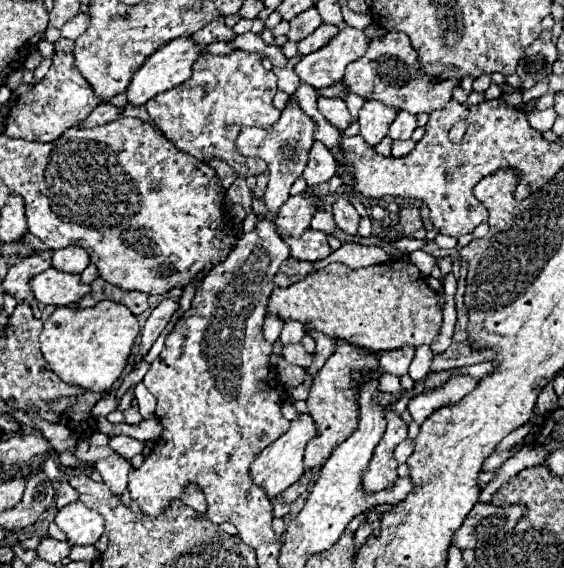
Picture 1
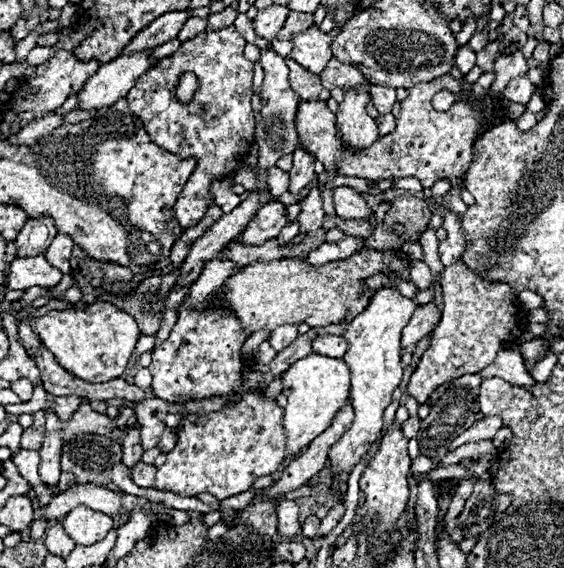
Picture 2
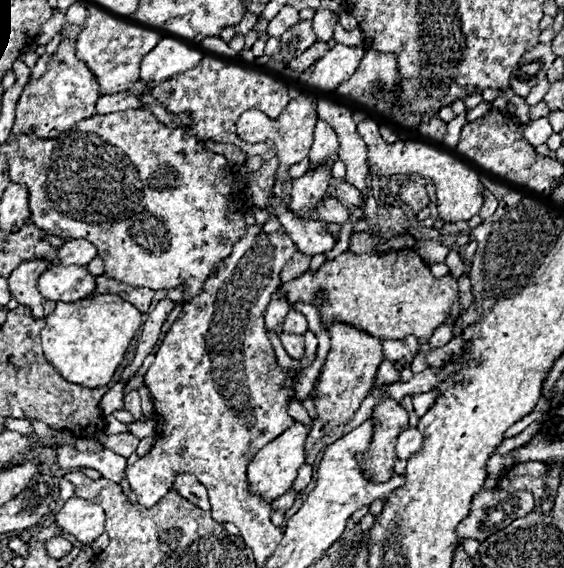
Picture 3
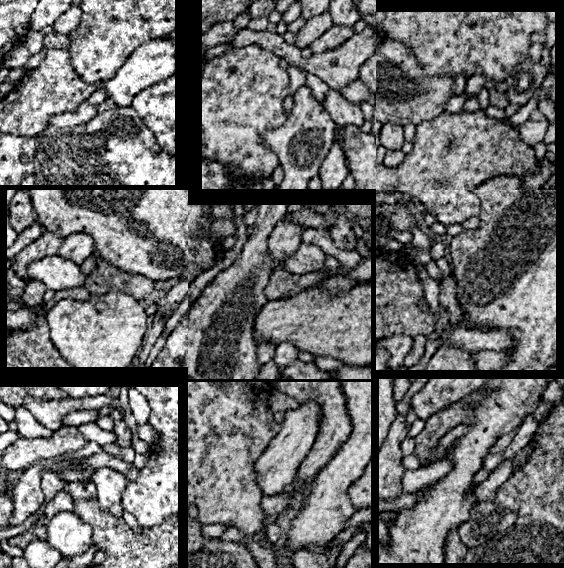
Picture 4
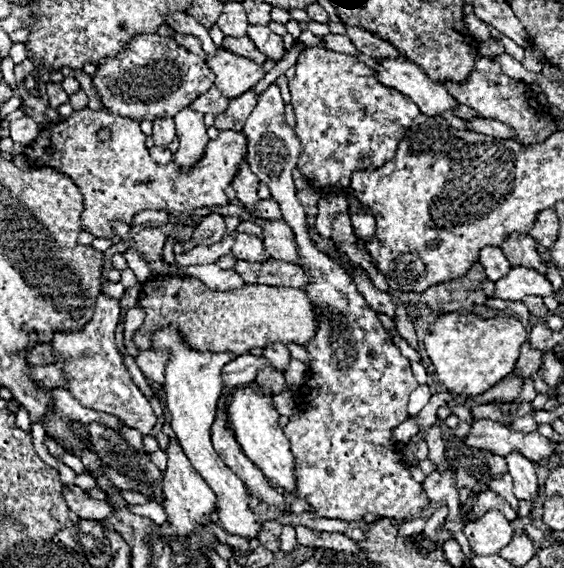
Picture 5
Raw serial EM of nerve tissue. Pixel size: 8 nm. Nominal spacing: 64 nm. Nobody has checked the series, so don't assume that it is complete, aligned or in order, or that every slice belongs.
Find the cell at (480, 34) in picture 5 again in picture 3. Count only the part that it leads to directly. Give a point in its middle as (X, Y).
(78, 15)

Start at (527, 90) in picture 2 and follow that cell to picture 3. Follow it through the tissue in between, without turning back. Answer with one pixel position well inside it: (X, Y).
(536, 132)

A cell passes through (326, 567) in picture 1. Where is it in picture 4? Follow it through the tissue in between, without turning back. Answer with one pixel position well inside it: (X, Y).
(309, 564)

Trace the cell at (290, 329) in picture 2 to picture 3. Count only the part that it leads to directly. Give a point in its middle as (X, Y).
(295, 323)

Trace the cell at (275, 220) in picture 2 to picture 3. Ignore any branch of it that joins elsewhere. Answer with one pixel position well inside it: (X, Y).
(308, 192)

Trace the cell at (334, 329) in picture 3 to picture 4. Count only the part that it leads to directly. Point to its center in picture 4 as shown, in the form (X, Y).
(336, 428)

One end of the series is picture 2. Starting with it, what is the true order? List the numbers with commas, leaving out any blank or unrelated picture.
2, 5, 4, 1, 3

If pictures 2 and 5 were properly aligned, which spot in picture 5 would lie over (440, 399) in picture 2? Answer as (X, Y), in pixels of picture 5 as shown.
(126, 435)

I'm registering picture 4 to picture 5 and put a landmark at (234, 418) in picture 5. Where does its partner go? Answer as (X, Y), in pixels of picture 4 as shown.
(326, 414)

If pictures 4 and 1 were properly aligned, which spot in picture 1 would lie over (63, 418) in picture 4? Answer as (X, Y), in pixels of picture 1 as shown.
(73, 410)

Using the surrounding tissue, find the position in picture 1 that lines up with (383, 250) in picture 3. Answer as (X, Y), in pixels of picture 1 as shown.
(377, 262)

